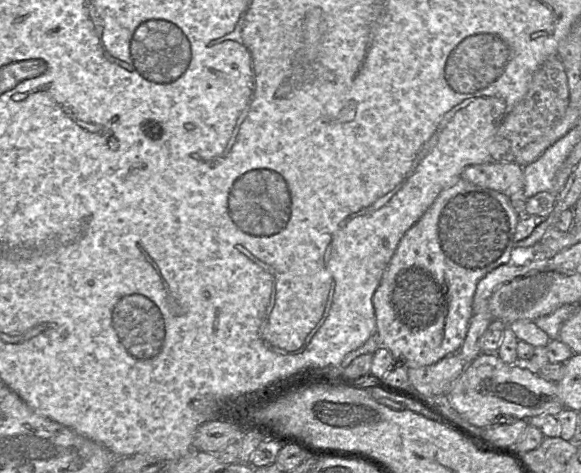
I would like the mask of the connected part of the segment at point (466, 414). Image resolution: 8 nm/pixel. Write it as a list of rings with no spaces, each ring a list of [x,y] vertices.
[[[480,353],[447,392],[450,406],[467,422],[485,428],[499,422],[511,422],[533,416],[556,416],[563,408],[556,383],[547,381],[526,364],[507,364],[497,353]]]

